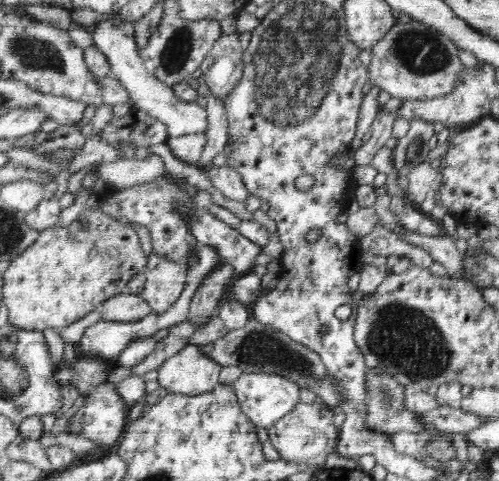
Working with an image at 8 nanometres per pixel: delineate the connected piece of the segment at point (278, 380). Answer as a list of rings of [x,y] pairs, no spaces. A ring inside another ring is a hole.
[[[243,372],[233,382],[233,387],[235,388],[237,401],[240,403],[240,409],[257,429],[267,428],[268,430],[301,401],[300,387],[296,382],[278,373]]]

